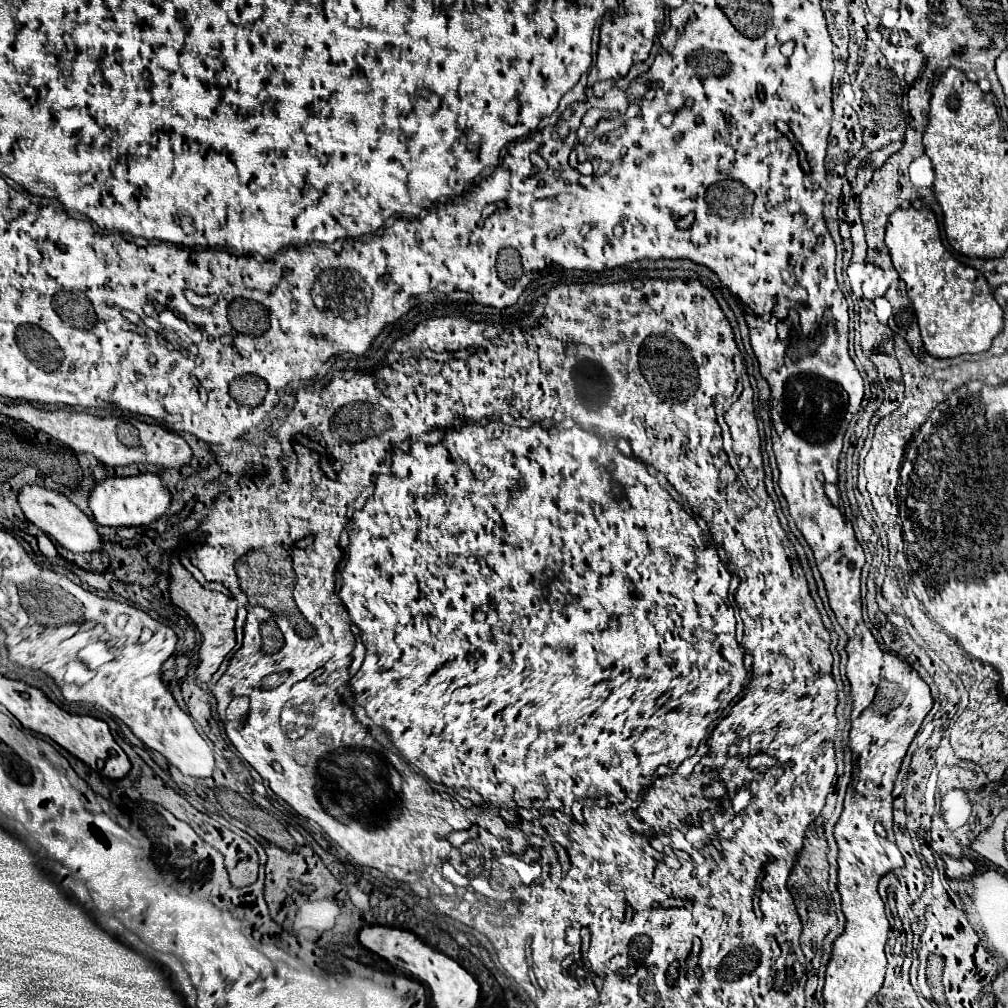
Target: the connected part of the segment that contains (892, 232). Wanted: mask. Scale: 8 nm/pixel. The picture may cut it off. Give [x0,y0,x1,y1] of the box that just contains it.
[885,207,1003,357]

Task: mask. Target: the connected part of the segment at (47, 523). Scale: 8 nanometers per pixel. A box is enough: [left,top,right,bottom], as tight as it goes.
[19,485,103,555]

